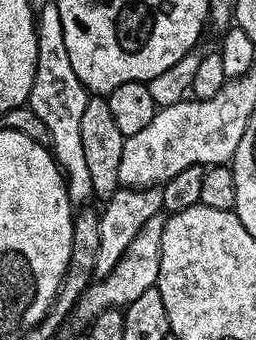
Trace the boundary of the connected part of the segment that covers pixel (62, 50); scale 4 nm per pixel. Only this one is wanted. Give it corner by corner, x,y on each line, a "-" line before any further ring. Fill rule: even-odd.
60,42
57,51
58,53
48,57
47,69
45,69
45,57
41,55
37,57
35,81
32,82
27,105
33,113
42,118
43,125
47,127
51,153
65,178
69,201
79,207
88,204
94,196
91,173
88,172
87,161
84,160
83,154
83,141
80,140
80,118
83,117
89,92
75,75
67,45

